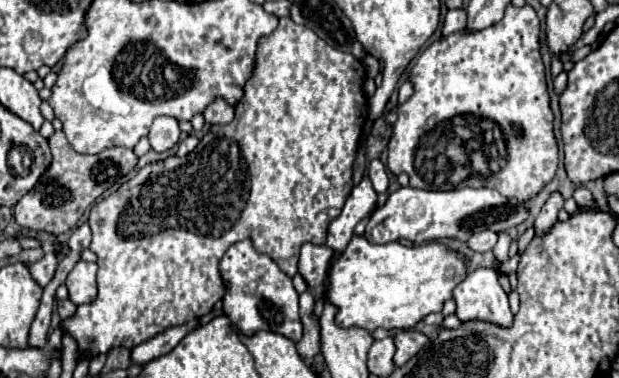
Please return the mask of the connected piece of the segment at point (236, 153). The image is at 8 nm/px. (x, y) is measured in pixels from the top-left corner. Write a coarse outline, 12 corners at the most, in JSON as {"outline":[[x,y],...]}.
{"outline":[[280,18],[234,120],[92,206],[132,348],[208,314],[250,238],[282,272],[354,188],[358,58]]}

